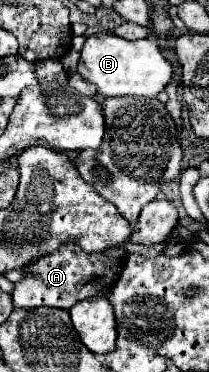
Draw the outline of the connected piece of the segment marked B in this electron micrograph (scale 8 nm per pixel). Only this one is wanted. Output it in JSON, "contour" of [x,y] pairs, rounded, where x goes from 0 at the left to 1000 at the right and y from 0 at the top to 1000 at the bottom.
{"contour":[[[459,91],[411,102],[392,129],[392,156],[373,194],[431,220],[459,226],[469,253],[488,258],[689,258],[746,263],[766,242],[823,215],[823,172],[775,145],[766,124],[727,102],[689,108],[593,108],[555,91]]]}

